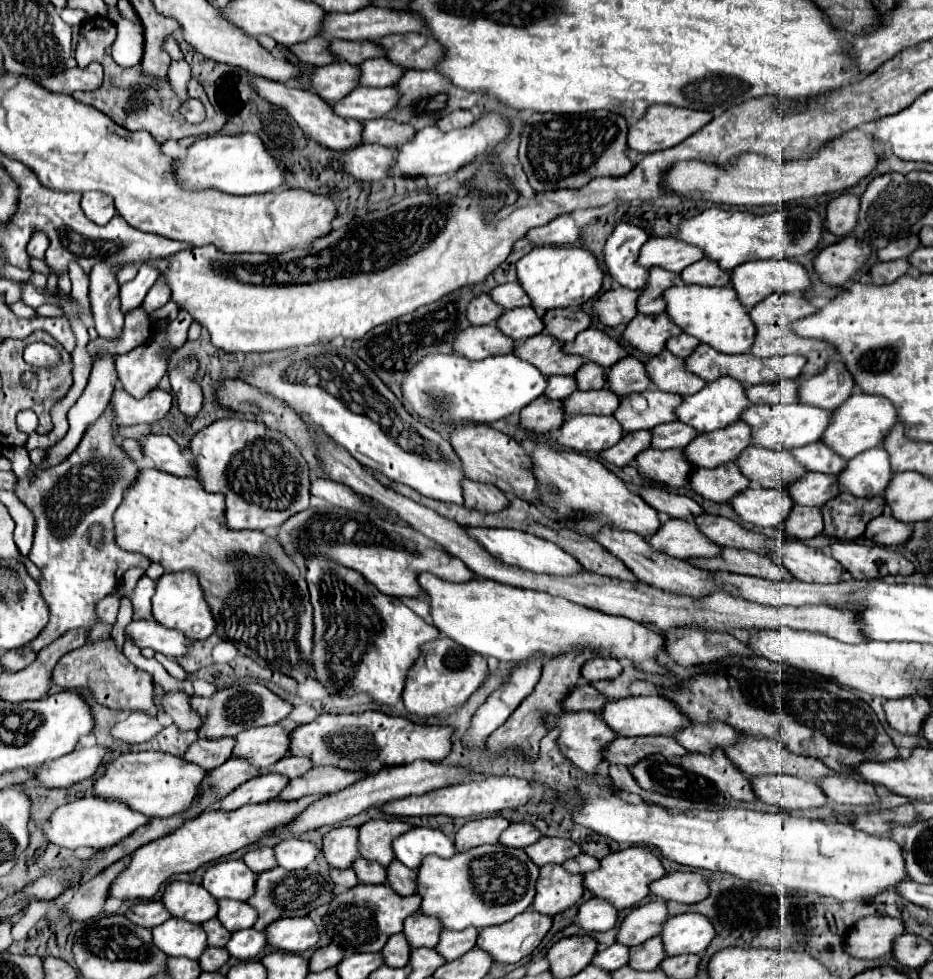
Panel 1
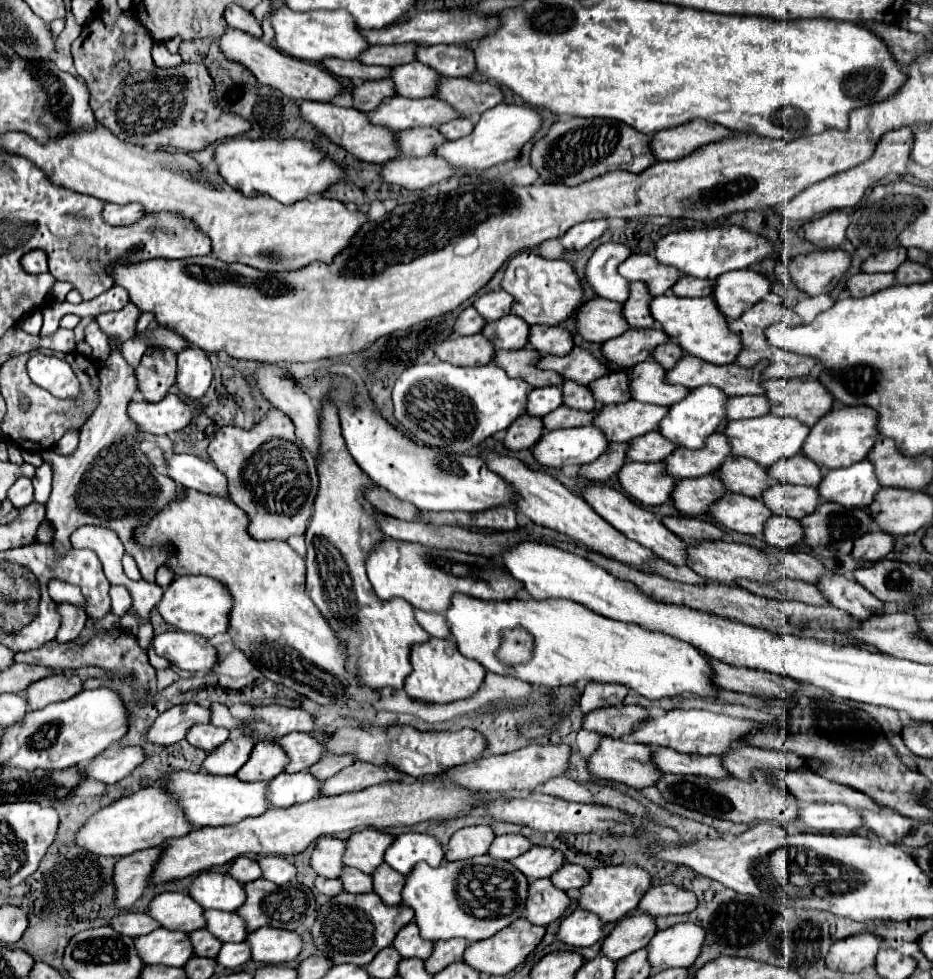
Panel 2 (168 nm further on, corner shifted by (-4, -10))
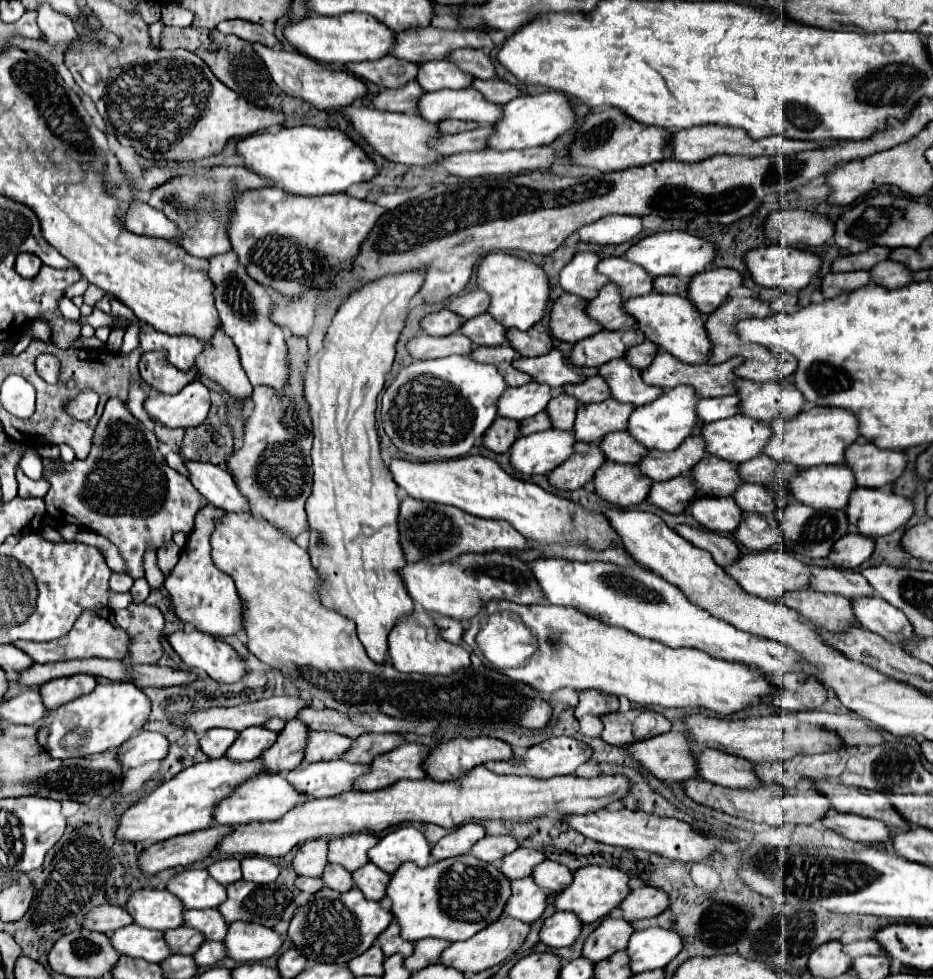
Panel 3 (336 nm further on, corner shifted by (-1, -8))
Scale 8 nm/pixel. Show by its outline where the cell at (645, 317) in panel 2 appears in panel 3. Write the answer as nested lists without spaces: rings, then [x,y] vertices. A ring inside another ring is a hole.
[[[605,284],[597,298],[587,302],[587,314],[591,314],[591,318],[595,322],[601,324],[603,330],[627,330],[631,326],[635,326],[635,320],[623,312],[623,298],[617,292],[617,286],[613,284]]]

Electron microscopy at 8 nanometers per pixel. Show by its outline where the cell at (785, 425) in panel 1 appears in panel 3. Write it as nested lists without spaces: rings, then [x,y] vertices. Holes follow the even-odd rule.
[[[741,414],[703,424],[701,428],[701,438],[705,442],[707,454],[733,464],[741,464],[759,456],[763,446],[769,442],[769,434],[769,424],[761,424]]]

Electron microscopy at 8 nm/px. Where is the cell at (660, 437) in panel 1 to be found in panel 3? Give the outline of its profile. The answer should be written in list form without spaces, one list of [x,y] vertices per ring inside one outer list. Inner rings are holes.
[[[613,432],[601,438],[601,452],[607,460],[617,464],[637,464],[643,456],[647,456],[647,448],[635,442],[627,432]]]

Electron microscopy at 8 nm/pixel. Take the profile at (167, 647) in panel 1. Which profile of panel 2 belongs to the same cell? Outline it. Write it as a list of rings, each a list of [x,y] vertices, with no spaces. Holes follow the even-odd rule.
[[[170,630],[154,636],[152,646],[158,656],[186,672],[208,672],[216,664],[214,646],[196,634]]]

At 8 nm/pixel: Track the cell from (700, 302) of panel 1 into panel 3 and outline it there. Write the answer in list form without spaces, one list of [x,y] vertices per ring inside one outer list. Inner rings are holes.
[[[645,294],[641,298],[631,298],[623,302],[623,310],[637,320],[637,326],[645,334],[647,340],[657,344],[659,350],[673,354],[677,360],[685,364],[701,364],[707,362],[711,342],[705,330],[705,322],[701,320],[699,312],[685,296],[667,296],[667,294]]]

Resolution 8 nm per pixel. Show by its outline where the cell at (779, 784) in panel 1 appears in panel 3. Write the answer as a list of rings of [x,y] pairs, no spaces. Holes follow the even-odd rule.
[[[831,810],[823,818],[823,824],[853,842],[861,842],[869,846],[889,842],[889,826],[881,820],[873,820],[873,818],[865,818],[857,814],[841,814]]]

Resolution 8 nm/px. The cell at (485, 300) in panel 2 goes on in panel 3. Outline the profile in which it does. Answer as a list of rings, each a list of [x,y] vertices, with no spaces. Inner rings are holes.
[[[483,290],[467,292],[467,294],[457,296],[457,298],[453,298],[451,302],[445,304],[447,310],[459,314],[465,320],[475,318],[477,314],[483,314],[487,310],[487,306],[489,306],[489,294],[485,294]]]

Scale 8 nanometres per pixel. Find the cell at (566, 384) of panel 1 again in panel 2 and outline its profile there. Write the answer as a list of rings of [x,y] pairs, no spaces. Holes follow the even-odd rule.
[[[544,386],[534,388],[528,396],[528,414],[532,416],[546,416],[552,410],[562,406],[562,388],[560,386]]]

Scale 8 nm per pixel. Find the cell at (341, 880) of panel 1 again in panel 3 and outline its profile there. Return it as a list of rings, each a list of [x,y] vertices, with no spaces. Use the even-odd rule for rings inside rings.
[[[299,876],[299,878],[295,880],[295,886],[297,886],[297,890],[315,894],[317,890],[323,888],[323,882],[321,882],[321,878],[305,878],[305,876]]]

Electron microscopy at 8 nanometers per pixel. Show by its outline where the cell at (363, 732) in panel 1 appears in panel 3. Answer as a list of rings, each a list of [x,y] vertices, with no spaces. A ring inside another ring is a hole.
[[[453,738],[433,748],[425,760],[425,772],[437,782],[451,782],[463,778],[469,770],[485,762],[513,760],[515,752],[509,744],[497,738]]]

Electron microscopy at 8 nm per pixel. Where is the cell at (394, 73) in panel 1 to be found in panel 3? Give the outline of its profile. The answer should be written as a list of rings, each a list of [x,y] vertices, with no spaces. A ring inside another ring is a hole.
[[[433,60],[433,62],[419,64],[417,82],[423,86],[425,92],[435,92],[441,88],[459,90],[459,88],[469,88],[473,82],[473,76],[465,74],[463,70],[457,70],[453,62]]]

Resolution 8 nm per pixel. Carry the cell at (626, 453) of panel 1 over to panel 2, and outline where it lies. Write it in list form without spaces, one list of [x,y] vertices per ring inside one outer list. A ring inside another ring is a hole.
[[[610,444],[608,450],[594,462],[580,468],[580,476],[590,482],[604,482],[620,472],[624,462],[628,460],[628,444]]]

